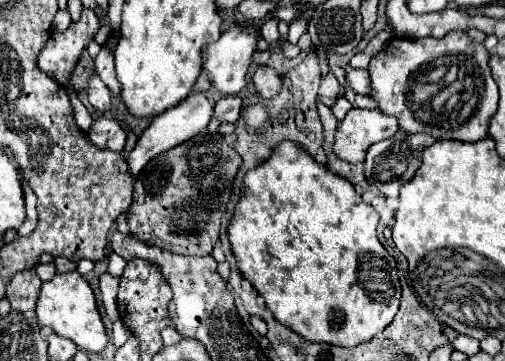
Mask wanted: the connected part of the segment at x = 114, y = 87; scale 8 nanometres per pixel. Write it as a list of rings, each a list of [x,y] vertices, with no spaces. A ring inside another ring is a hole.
[[[111,36],[107,38],[107,42],[103,44],[101,52],[99,52],[97,58],[95,58],[95,70],[97,70],[99,78],[105,82],[105,86],[107,86],[115,96],[119,96],[119,84],[117,84],[117,76],[115,76],[115,72],[113,72],[113,50],[109,50],[109,46],[107,46],[109,40],[111,40]]]

